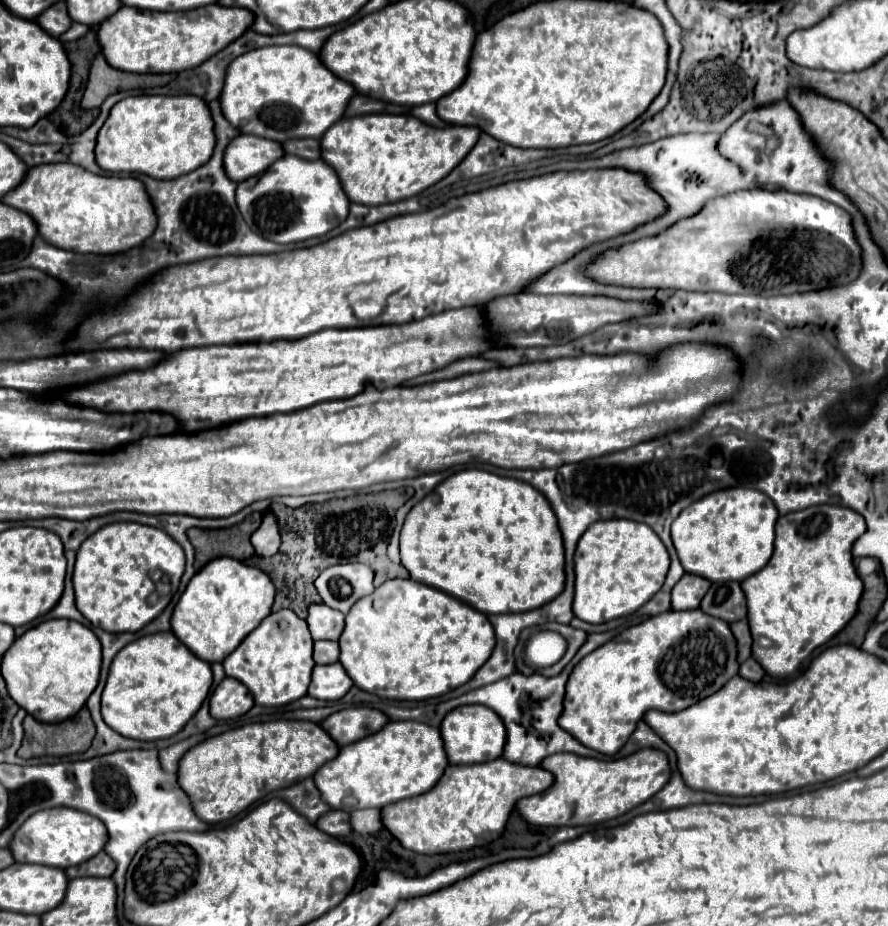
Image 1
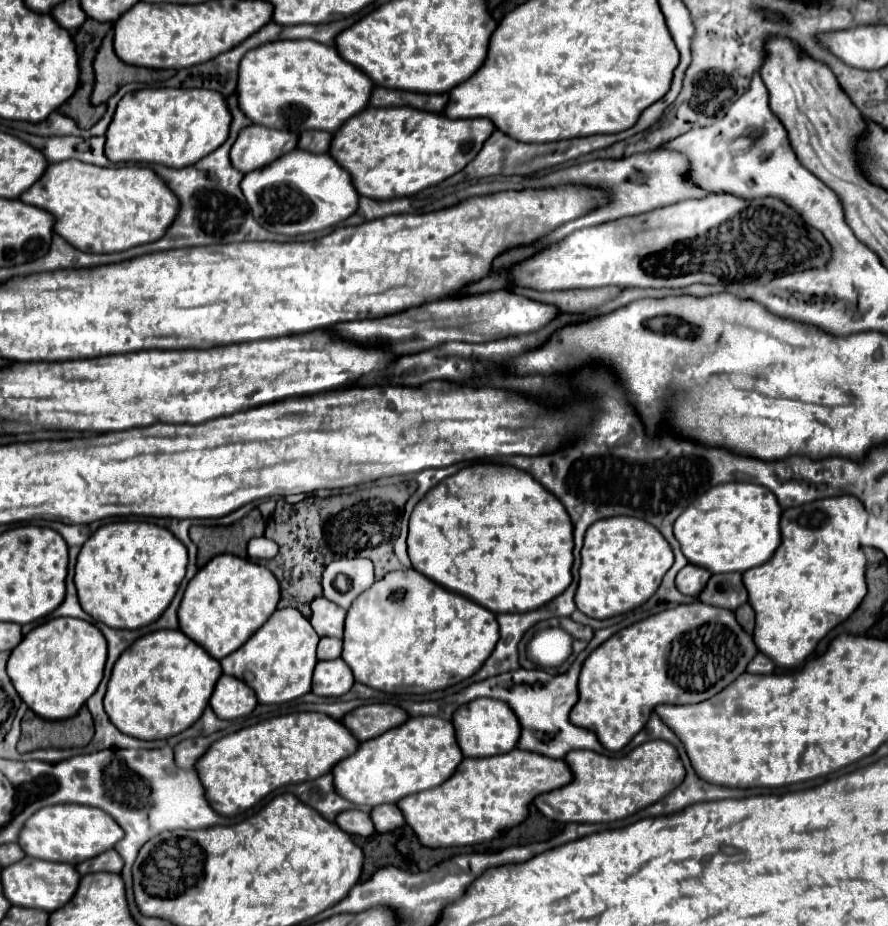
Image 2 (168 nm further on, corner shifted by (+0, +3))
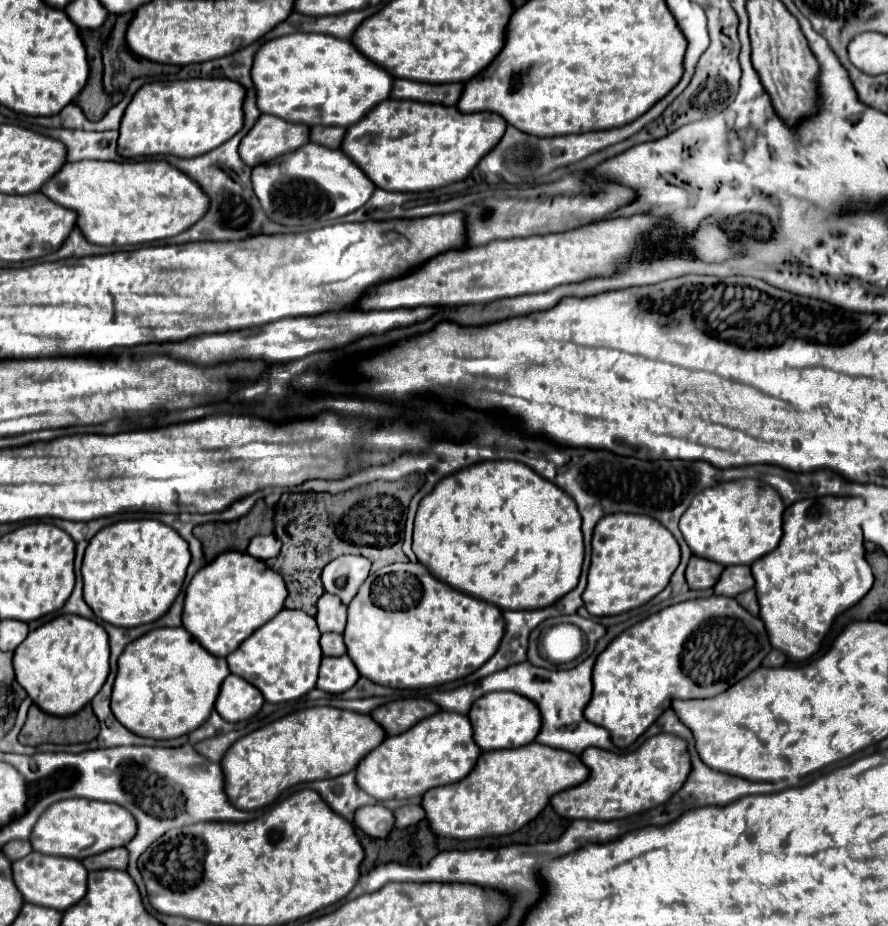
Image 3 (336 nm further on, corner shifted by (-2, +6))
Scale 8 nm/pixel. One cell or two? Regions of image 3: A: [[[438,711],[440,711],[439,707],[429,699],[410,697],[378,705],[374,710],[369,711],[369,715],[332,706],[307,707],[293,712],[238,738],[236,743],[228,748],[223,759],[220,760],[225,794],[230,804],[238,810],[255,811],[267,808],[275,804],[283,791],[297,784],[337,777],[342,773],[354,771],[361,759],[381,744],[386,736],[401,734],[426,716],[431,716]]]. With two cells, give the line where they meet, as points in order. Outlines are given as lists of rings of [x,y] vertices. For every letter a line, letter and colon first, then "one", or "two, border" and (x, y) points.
A: two, border (369, 715), (378, 725), (386, 735)

